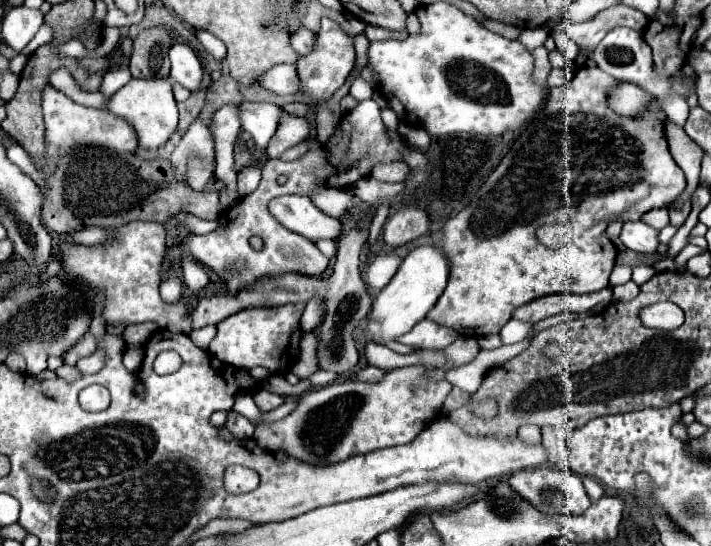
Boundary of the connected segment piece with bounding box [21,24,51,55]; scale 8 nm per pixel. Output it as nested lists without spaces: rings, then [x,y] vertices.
[[[47,24],[41,26],[41,30],[37,32],[35,38],[27,44],[27,46],[22,50],[22,54],[31,55],[39,46],[51,41],[51,30]]]

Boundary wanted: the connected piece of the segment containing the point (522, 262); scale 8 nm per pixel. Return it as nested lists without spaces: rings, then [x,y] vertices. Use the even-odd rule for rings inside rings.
[[[581,66],[565,86],[549,90],[541,114],[537,114],[527,130],[513,142],[511,150],[479,188],[469,206],[445,222],[443,250],[449,254],[451,274],[445,292],[427,314],[431,322],[453,328],[458,334],[499,334],[511,314],[535,298],[557,292],[587,294],[605,288],[617,256],[617,252],[605,252],[607,224],[619,218],[639,220],[653,208],[671,206],[683,194],[687,182],[685,174],[669,154],[661,122],[665,116],[663,110],[657,104],[657,110],[645,114],[641,120],[613,114],[605,106],[605,94],[615,84],[617,80],[597,66]],[[553,222],[571,226],[573,230],[573,240],[565,248],[553,250],[537,240],[535,230]]]

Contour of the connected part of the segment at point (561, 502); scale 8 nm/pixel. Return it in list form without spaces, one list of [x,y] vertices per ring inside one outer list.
[[[539,466],[539,468],[525,468],[515,474],[511,474],[509,484],[517,494],[521,494],[525,500],[533,502],[541,512],[545,514],[581,514],[589,508],[591,500],[581,484],[581,478],[573,472],[563,472],[557,466]]]

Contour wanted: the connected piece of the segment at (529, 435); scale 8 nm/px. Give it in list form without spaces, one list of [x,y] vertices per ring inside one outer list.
[[[525,424],[518,430],[518,435],[523,436],[529,444],[539,444],[542,440],[541,430],[531,424]]]

